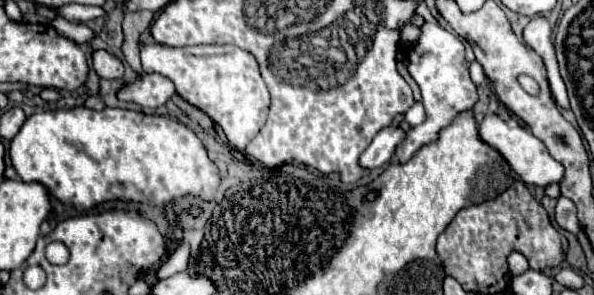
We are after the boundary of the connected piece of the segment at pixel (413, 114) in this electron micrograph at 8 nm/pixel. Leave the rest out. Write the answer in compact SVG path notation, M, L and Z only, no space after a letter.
M415 102L415 104L407 110L405 118L407 118L407 122L409 122L411 126L421 124L421 120L425 118L425 108L423 108L423 104L421 104L421 102Z

